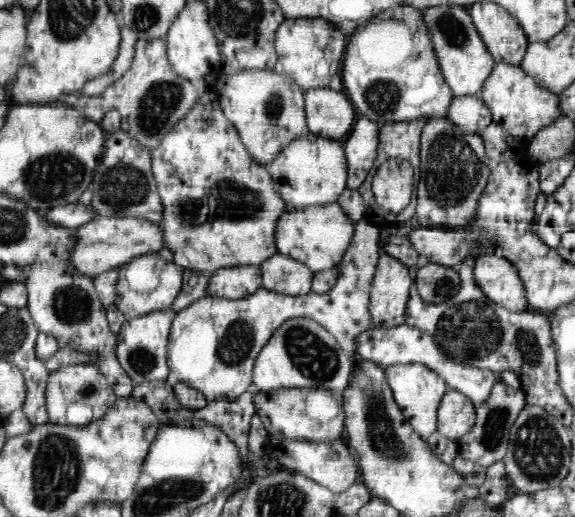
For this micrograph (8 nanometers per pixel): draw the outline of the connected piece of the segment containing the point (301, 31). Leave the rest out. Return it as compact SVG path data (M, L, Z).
M323 18L286 19L275 35L278 68L303 90L329 87L331 76L341 72L347 37Z

